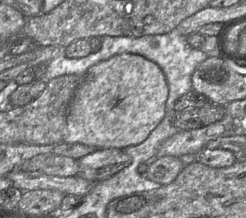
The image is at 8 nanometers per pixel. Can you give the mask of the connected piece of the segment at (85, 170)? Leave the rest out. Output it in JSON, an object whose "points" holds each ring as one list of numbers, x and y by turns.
{"points":[[118,148,96,149,78,160,78,176,93,183,106,180,131,163,131,158]]}

